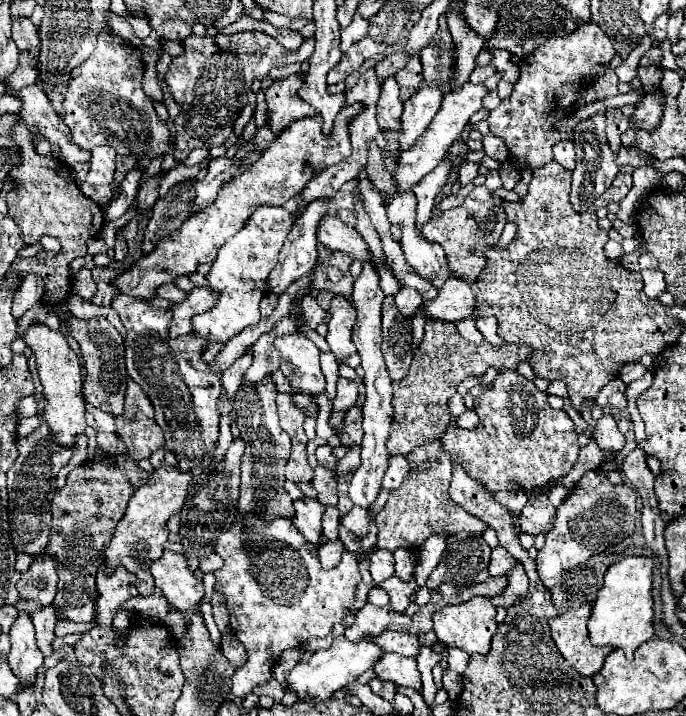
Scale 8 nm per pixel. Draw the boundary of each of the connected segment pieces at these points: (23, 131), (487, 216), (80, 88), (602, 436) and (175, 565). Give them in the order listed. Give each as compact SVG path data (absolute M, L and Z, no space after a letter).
M20 120L20 126L16 126L16 142L20 142L22 148L22 162L12 170L12 178L16 178L18 186L6 194L8 202L8 214L18 222L22 230L22 238L34 238L34 236L54 236L62 242L62 252L52 260L40 262L40 276L46 284L44 304L54 306L66 300L70 294L70 262L78 256L86 254L86 242L98 234L98 230L104 224L104 212L102 208L84 196L74 178L70 176L70 168L52 156L40 156L30 144L30 132Z
M476 186L466 196L464 206L446 210L440 218L430 220L422 228L424 238L428 238L430 242L440 242L440 246L444 248L452 274L456 274L456 276L468 274L472 278L476 278L480 274L480 270L484 268L484 250L488 248L488 244L498 240L498 236L502 234L502 230L506 226L504 210L496 210L496 206L500 206L500 202L502 200L498 196L492 196L492 192L486 186Z
M100 32L98 44L90 58L72 70L68 94L64 100L66 126L72 132L72 142L82 150L96 146L112 146L118 154L134 158L160 158L168 150L170 130L152 106L152 100L142 92L142 50L132 42Z
M604 414L598 420L598 426L594 430L594 440L600 446L600 450L614 452L614 454L620 454L620 450L626 444L624 434L618 430L618 426L616 426L616 422L614 422L614 418L610 414Z
M164 550L162 558L150 568L150 572L164 598L180 612L186 612L202 602L204 584L188 568L186 556Z

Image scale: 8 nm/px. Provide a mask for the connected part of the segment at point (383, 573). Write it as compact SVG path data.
M374 550L370 554L370 574L376 584L390 578L394 574L394 556L388 550Z

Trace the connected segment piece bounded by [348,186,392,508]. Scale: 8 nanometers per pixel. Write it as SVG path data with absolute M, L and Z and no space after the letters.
M358 186L354 188L354 214L356 214L356 230L358 234L366 240L368 250L372 254L372 260L362 260L362 272L354 282L354 294L352 294L352 302L356 306L356 326L352 332L352 340L358 348L358 354L362 358L362 368L366 372L364 376L364 386L366 386L366 402L362 406L364 412L364 440L362 440L362 464L360 468L354 472L352 480L350 480L350 500L362 508L370 508L374 504L374 500L378 498L380 486L382 486L382 478L384 472L388 468L388 452L386 452L386 440L390 436L390 422L392 422L392 380L388 376L386 364L384 364L384 356L380 350L380 340L382 340L382 332L380 332L380 306L382 300L386 298L386 294L380 290L380 274L378 274L378 266L386 262L384 250L382 250L382 242L380 236L376 232L376 228L370 222L368 212L362 206L362 194L358 190Z

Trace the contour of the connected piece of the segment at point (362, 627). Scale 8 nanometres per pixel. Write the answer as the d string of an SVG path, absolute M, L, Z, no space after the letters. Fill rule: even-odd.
M369 602L356 613L356 624L352 628L346 628L344 636L348 640L360 640L367 634L378 635L384 632L389 625L407 626L411 618L392 610L390 604L378 607Z

